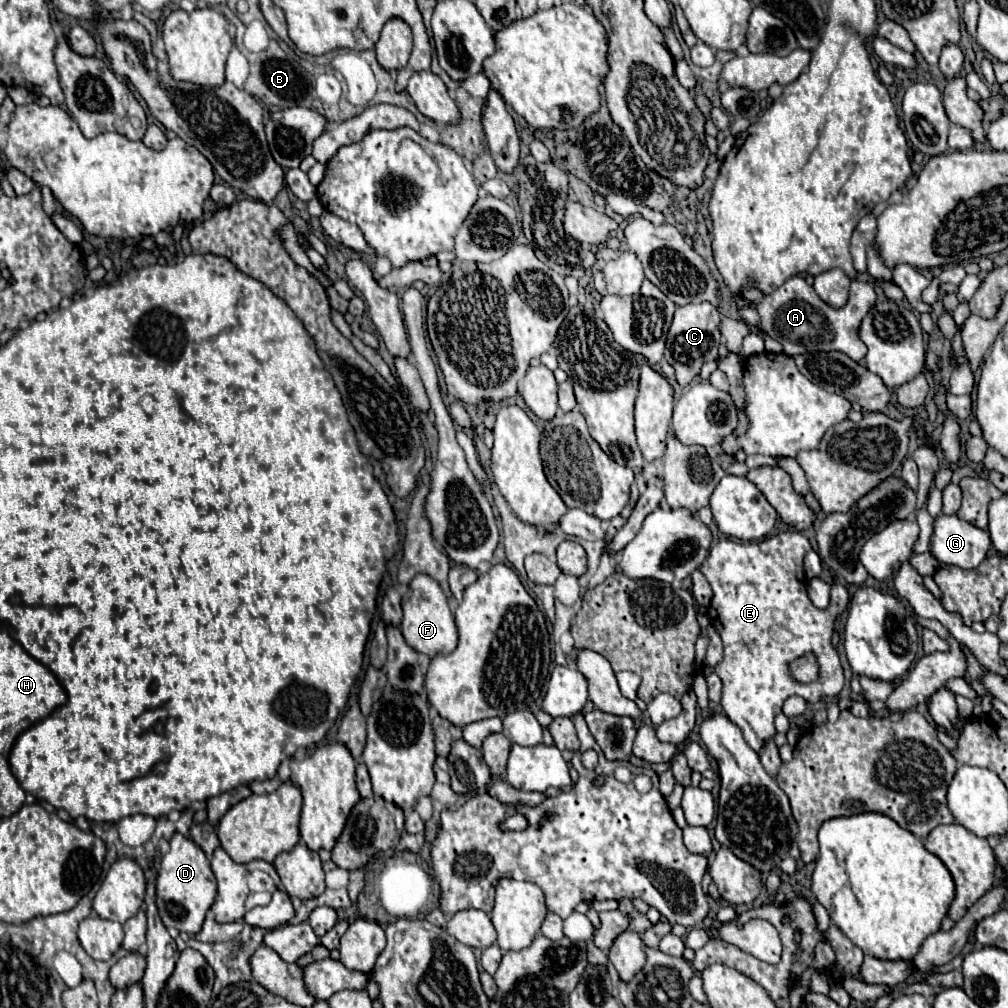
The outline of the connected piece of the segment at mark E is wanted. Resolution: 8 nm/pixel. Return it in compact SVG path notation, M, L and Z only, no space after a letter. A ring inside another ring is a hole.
M780 532L762 542L734 542L726 538L712 546L708 560L700 568L714 592L708 608L708 618L710 618L710 624L720 632L720 638L724 644L724 658L714 668L714 672L720 676L724 684L720 704L726 716L738 724L738 728L744 734L744 740L754 752L760 752L766 740L776 736L774 718L776 714L782 712L782 704L788 696L804 694L806 702L816 704L822 696L838 696L844 686L844 674L838 660L838 652L834 650L830 640L834 634L834 620L838 614L842 614L850 596L842 584L834 584L830 606L826 610L818 610L812 606L806 594L806 578L802 568L802 560L808 550L810 550L808 538L798 532ZM810 652L816 654L816 662L820 666L818 680L810 684L800 684L790 676L790 662Z

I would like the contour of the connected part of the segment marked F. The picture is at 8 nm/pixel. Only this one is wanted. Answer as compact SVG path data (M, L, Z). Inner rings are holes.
M416 574L410 584L408 584L408 592L402 596L402 622L400 622L400 630L406 638L406 642L416 650L422 652L430 658L434 658L436 654L448 654L456 648L458 644L458 632L456 632L456 624L454 624L454 616L448 608L448 600L440 588L440 584L430 578L428 574Z

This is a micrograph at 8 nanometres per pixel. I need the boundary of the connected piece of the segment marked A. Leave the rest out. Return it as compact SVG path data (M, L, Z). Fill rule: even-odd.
M792 276L788 278L780 288L776 288L772 294L764 296L758 302L744 300L742 294L734 294L734 304L738 310L742 308L754 308L756 314L760 316L760 324L756 326L760 332L766 332L770 338L778 340L784 348L784 354L788 356L798 356L804 352L830 352L838 350L850 356L852 360L860 362L866 356L866 346L858 336L858 328L866 312L874 306L876 292L868 282L852 280L850 284L850 300L844 308L836 310L822 302L814 288L806 284L802 276Z

